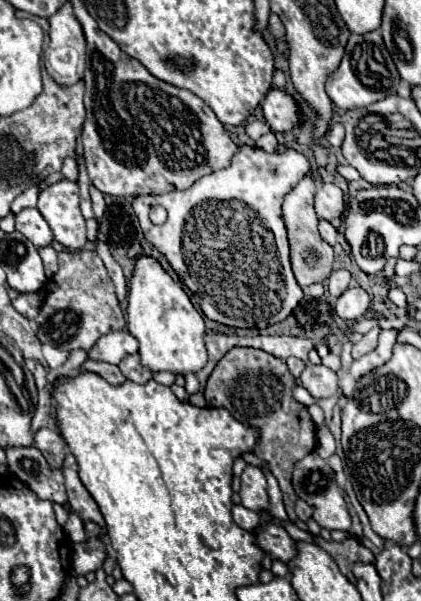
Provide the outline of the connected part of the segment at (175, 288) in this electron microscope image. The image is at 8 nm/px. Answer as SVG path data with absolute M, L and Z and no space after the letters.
M141 255L141 259L137 259L127 301L127 327L139 341L139 357L143 367L151 373L171 371L173 375L197 373L205 367L207 349L203 341L203 315L193 307L183 287L175 283L153 257Z

